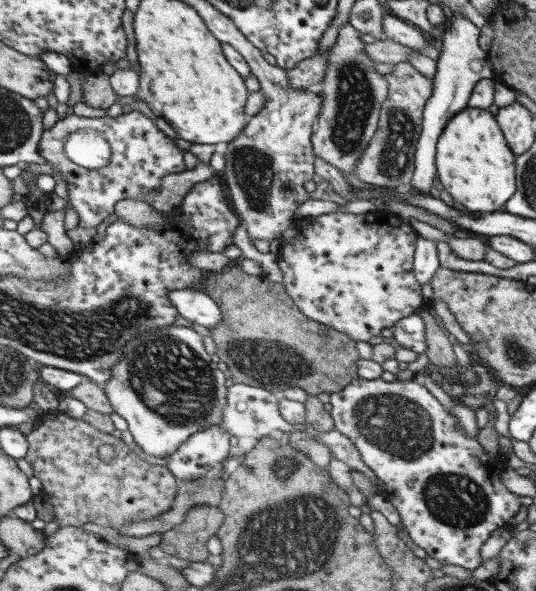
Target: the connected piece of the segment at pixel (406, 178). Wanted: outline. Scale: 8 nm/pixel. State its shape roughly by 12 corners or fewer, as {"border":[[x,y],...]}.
{"border":[[406,60],[356,175],[409,187],[434,79]]}

